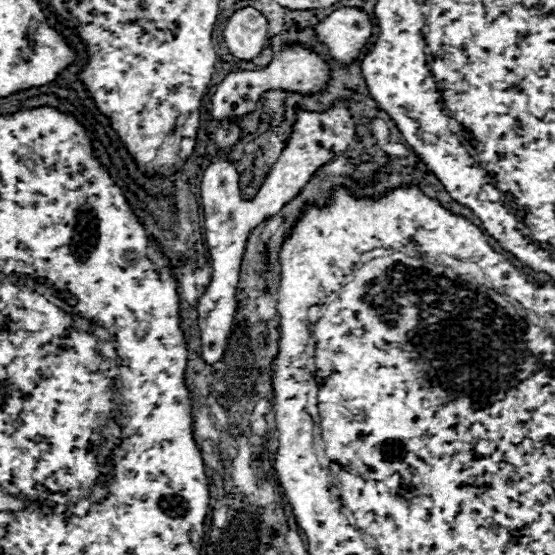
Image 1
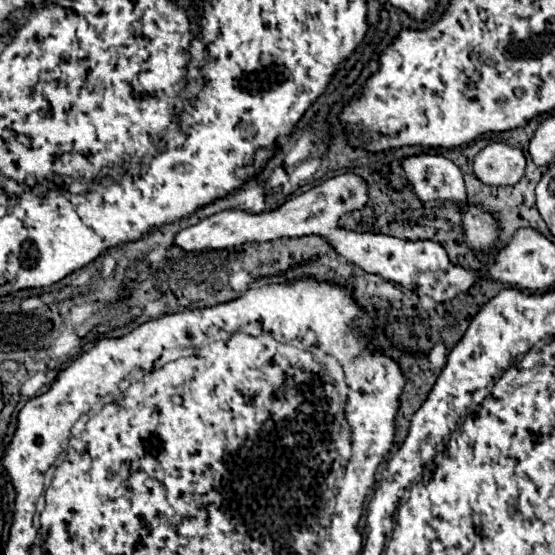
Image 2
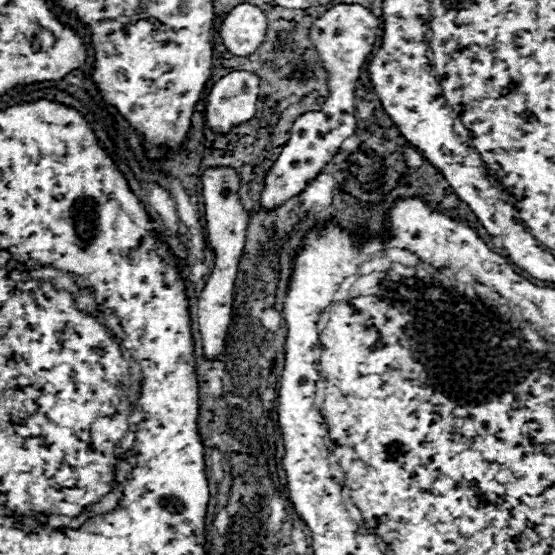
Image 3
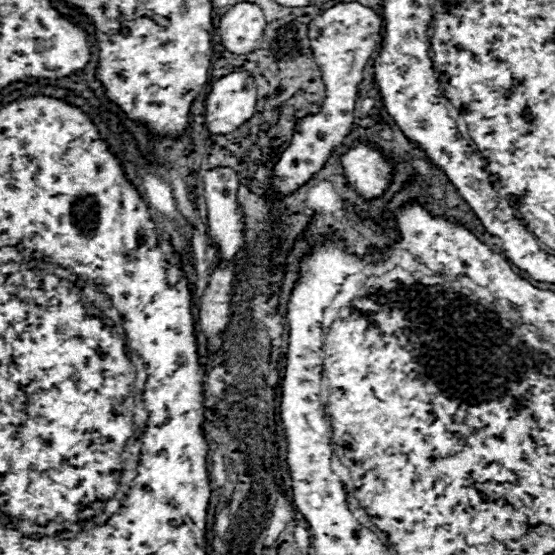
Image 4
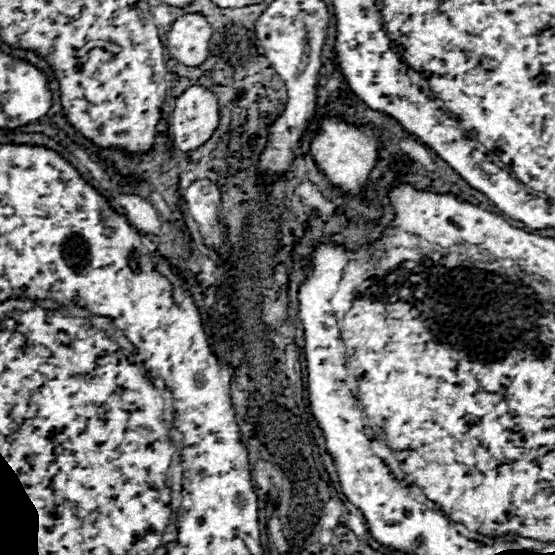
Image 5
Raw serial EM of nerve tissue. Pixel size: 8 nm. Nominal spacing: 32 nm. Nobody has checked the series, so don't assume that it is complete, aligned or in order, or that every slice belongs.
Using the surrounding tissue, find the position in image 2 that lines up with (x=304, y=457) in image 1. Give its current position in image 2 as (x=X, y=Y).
(x=117, y=362)

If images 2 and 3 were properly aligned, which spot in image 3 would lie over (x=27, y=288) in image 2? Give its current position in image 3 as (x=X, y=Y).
(x=204, y=517)

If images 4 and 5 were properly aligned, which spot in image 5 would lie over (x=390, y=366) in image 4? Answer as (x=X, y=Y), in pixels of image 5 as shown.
(x=406, y=341)

